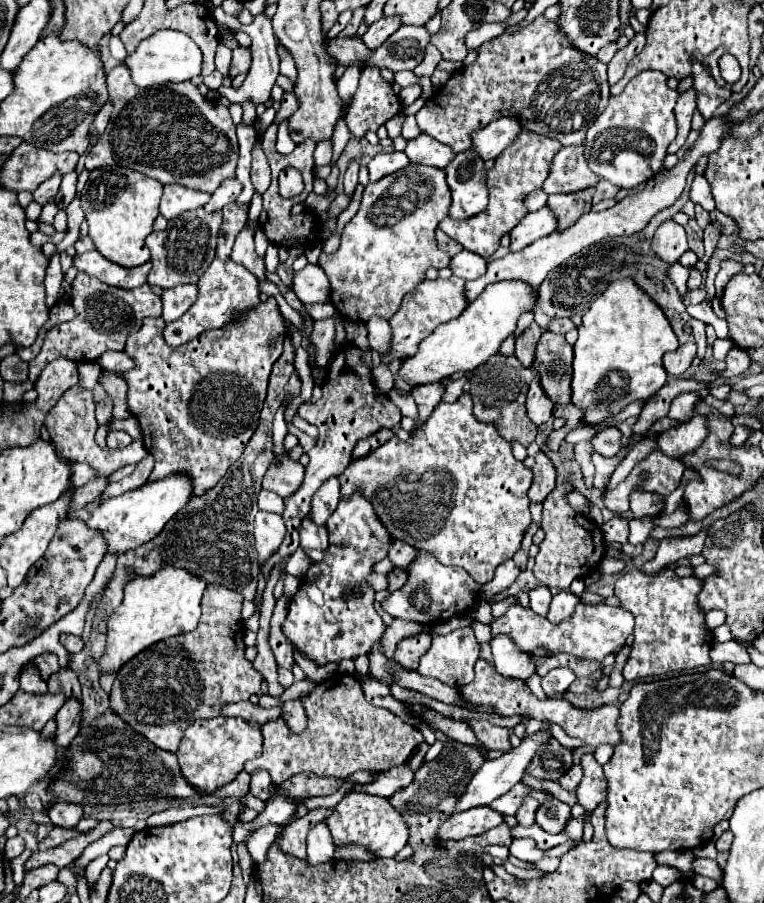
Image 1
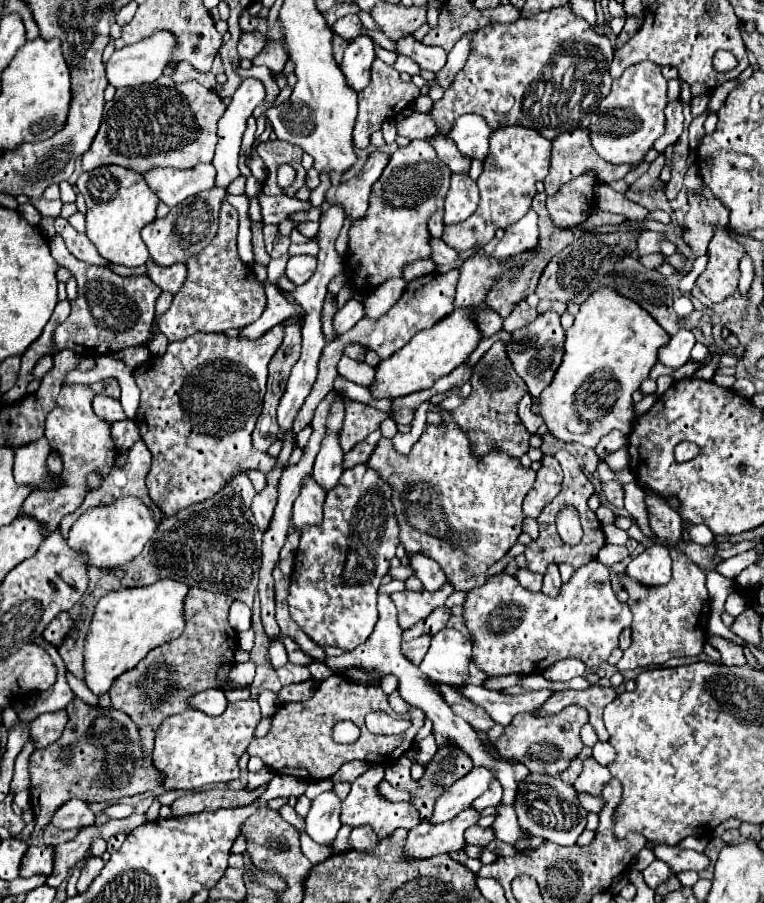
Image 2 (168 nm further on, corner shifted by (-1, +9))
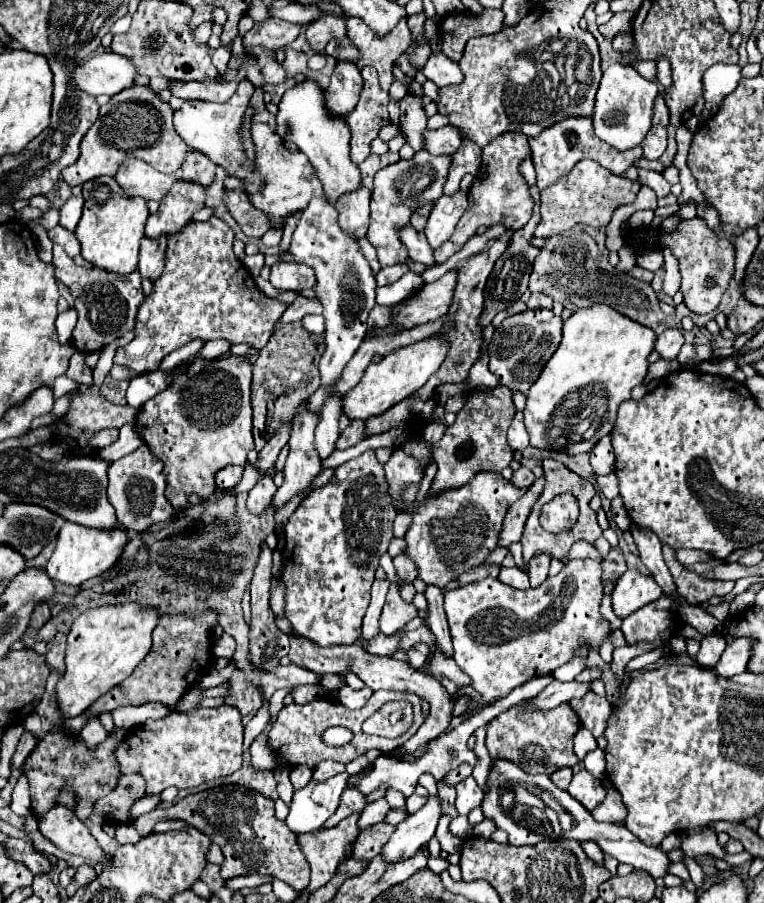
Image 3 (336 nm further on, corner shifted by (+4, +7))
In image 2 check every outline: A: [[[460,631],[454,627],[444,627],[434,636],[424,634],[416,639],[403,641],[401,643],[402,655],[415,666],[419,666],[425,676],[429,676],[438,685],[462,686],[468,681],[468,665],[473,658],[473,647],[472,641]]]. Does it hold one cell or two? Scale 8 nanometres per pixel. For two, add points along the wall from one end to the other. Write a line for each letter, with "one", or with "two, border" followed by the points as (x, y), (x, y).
A: two, border (431, 636), (430, 643), (419, 665)

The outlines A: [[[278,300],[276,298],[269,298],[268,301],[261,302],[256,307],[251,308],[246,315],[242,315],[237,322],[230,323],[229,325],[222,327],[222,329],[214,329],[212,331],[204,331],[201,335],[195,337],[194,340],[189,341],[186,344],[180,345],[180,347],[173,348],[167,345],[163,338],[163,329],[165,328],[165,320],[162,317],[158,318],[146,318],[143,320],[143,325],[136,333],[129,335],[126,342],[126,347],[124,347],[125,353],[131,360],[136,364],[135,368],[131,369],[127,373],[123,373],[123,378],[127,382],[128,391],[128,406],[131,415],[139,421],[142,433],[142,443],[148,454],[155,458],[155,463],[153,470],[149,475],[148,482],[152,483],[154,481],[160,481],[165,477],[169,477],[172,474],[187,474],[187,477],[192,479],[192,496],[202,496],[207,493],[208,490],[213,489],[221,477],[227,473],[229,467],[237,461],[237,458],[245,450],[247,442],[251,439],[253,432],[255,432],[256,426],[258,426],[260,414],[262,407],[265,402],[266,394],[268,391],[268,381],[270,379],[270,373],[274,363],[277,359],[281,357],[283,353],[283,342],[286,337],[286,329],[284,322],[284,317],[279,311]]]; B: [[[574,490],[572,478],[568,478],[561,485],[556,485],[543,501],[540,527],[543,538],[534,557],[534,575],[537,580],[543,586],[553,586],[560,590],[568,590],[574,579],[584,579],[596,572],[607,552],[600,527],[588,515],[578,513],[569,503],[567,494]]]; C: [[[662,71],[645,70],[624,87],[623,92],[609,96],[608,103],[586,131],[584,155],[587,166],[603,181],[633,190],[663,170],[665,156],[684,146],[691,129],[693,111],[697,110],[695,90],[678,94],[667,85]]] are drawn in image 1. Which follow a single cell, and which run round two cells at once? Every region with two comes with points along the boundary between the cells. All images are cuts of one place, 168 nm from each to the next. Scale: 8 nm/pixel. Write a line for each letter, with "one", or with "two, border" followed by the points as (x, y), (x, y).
A: one
B: one
C: two, border (679, 94), (673, 107), (673, 114), (677, 123), (676, 134), (666, 147), (668, 153)

